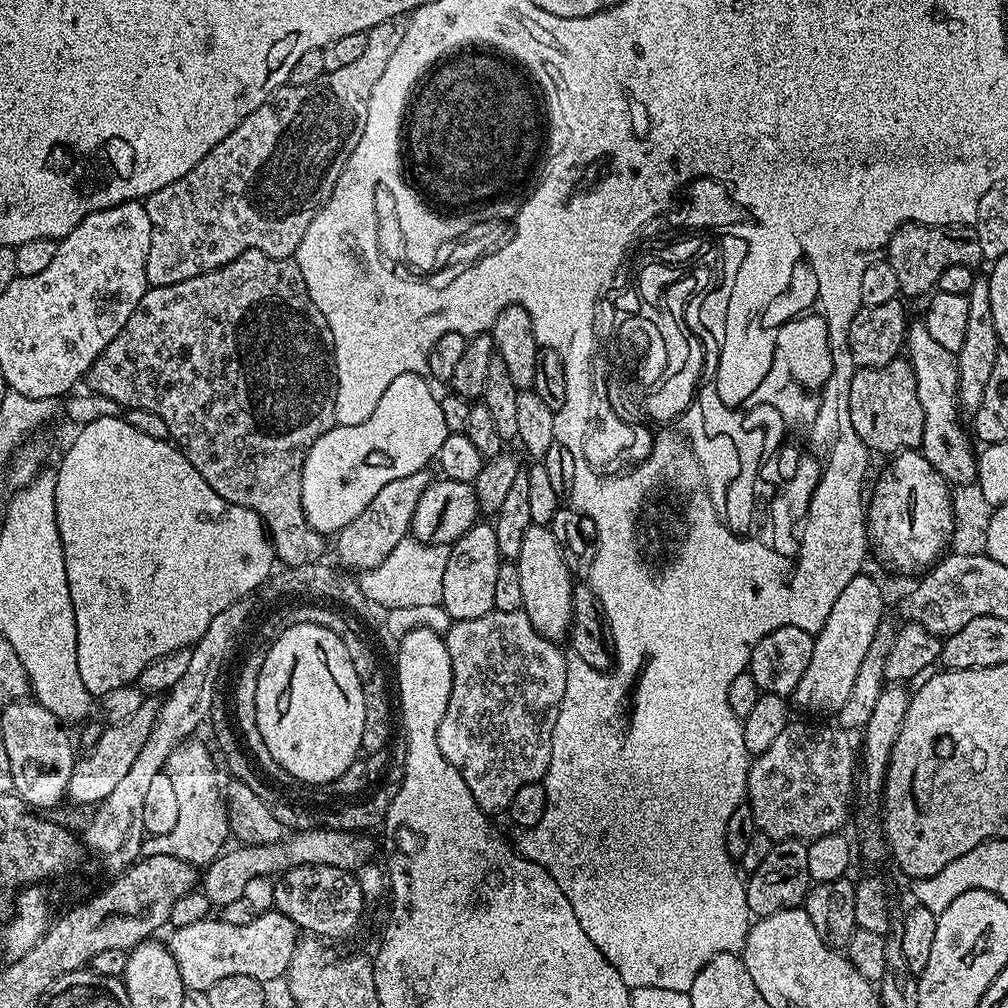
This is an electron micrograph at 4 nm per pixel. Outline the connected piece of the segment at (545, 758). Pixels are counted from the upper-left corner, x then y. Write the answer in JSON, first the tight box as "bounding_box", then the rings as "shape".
{"bounding_box":[436,610,569,813],"shape":[[[493,610],[482,614],[482,618],[455,621],[442,639],[450,654],[452,685],[450,702],[446,702],[446,714],[442,714],[436,735],[438,750],[442,750],[442,758],[462,774],[462,782],[466,782],[474,802],[478,802],[483,812],[507,813],[514,794],[518,794],[522,786],[543,781],[548,772],[554,722],[558,722],[558,710],[566,694],[569,657],[566,652],[564,656],[557,641],[538,634],[522,610]]]}

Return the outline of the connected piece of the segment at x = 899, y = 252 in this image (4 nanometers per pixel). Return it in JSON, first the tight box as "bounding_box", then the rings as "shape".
{"bounding_box":[886,222,984,297],"shape":[[[929,222],[927,224],[904,224],[890,238],[886,249],[886,259],[890,266],[894,266],[894,275],[898,277],[900,296],[927,297],[939,285],[942,278],[942,270],[949,266],[966,266],[970,269],[977,267],[976,263],[984,260],[982,245],[978,243],[978,234],[972,226],[945,226],[940,222]]]}

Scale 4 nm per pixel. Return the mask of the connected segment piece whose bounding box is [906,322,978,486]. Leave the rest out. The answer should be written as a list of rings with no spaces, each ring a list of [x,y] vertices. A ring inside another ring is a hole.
[[[912,322],[908,325],[908,338],[906,341],[906,359],[908,365],[914,370],[914,382],[918,386],[918,402],[922,402],[922,414],[924,415],[924,433],[922,434],[922,442],[920,443],[920,448],[923,451],[925,458],[930,462],[930,466],[934,466],[934,470],[938,470],[944,476],[944,479],[948,481],[949,485],[956,486],[956,484],[972,484],[976,479],[976,461],[978,459],[977,453],[974,451],[972,453],[973,441],[970,439],[969,429],[966,427],[964,429],[964,424],[960,419],[962,419],[962,413],[960,410],[960,403],[958,402],[958,362],[956,361],[956,354],[950,350],[945,350],[940,343],[934,342],[933,336],[930,334],[930,330],[926,330],[926,326],[923,322]]]

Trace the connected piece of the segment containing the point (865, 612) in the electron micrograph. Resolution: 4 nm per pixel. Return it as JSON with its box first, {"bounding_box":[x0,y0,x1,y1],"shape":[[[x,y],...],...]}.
{"bounding_box":[791,574,884,717],"shape":[[[867,574],[855,576],[847,583],[846,589],[838,594],[837,601],[834,602],[830,615],[826,618],[820,633],[814,638],[814,653],[810,658],[810,663],[806,666],[806,671],[802,674],[802,679],[798,686],[792,691],[791,701],[802,710],[814,714],[813,717],[825,717],[824,714],[838,714],[846,704],[850,693],[854,688],[854,681],[858,678],[859,667],[866,658],[866,653],[870,648],[870,643],[874,640],[878,626],[883,623],[884,617],[884,596],[881,588]]]}

